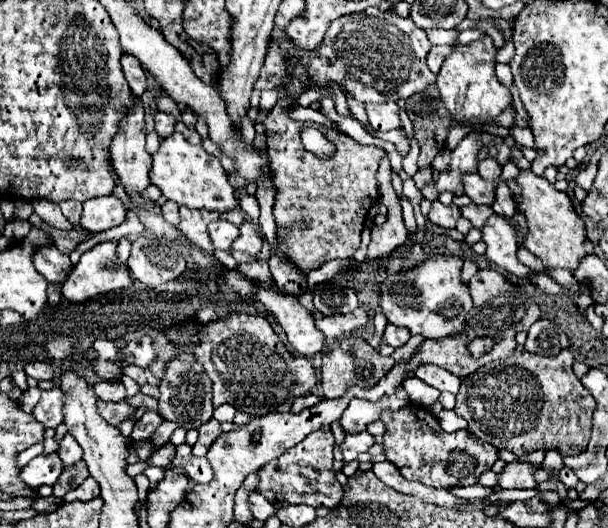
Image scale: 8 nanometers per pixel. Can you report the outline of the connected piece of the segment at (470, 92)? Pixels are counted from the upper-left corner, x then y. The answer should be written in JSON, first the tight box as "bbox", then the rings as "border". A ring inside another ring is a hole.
{"bbox":[438,35,512,125],"border":[[[484,35],[478,41],[472,41],[468,45],[462,45],[454,41],[452,53],[446,57],[440,73],[438,73],[438,89],[442,95],[444,105],[452,113],[452,117],[462,125],[484,125],[494,121],[510,103],[512,95],[510,89],[504,87],[496,73],[494,73],[494,57],[496,49],[492,45],[492,39]]]}

